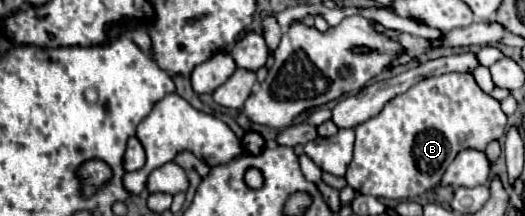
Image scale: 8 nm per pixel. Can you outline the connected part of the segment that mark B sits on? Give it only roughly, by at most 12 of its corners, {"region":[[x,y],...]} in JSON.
{"region":[[470,73],[428,77],[356,127],[346,181],[378,199],[440,185],[504,135]]}

